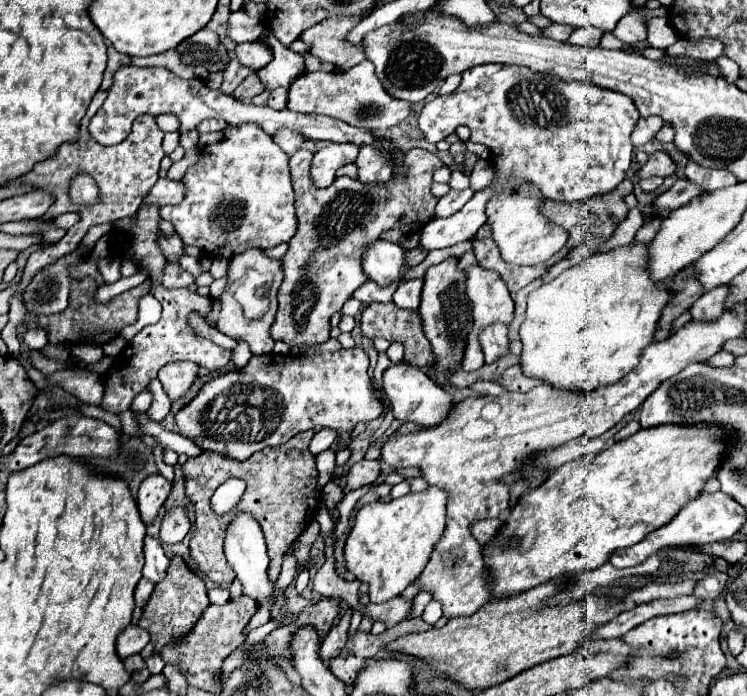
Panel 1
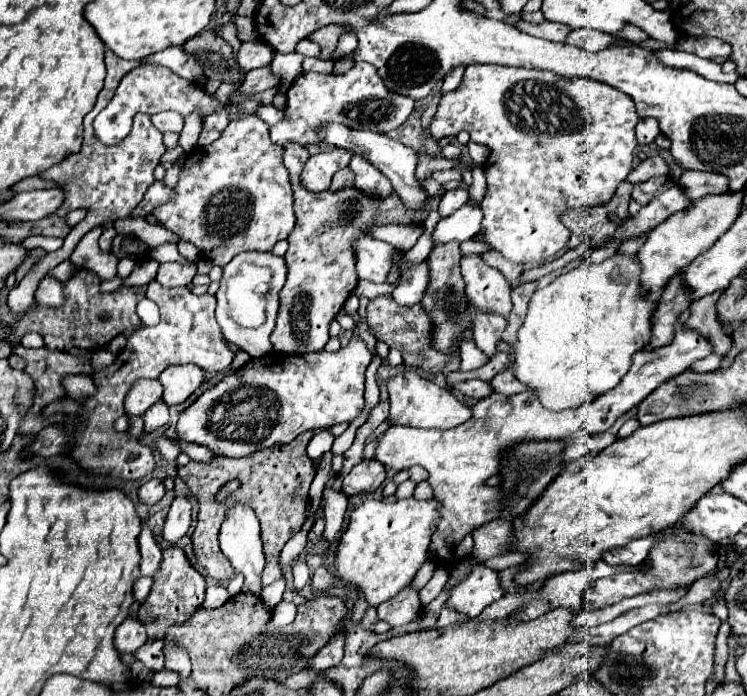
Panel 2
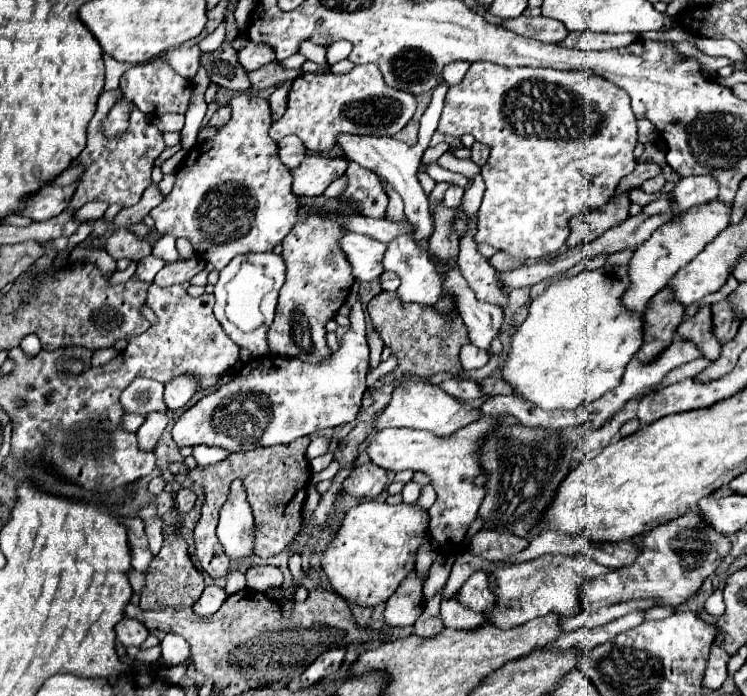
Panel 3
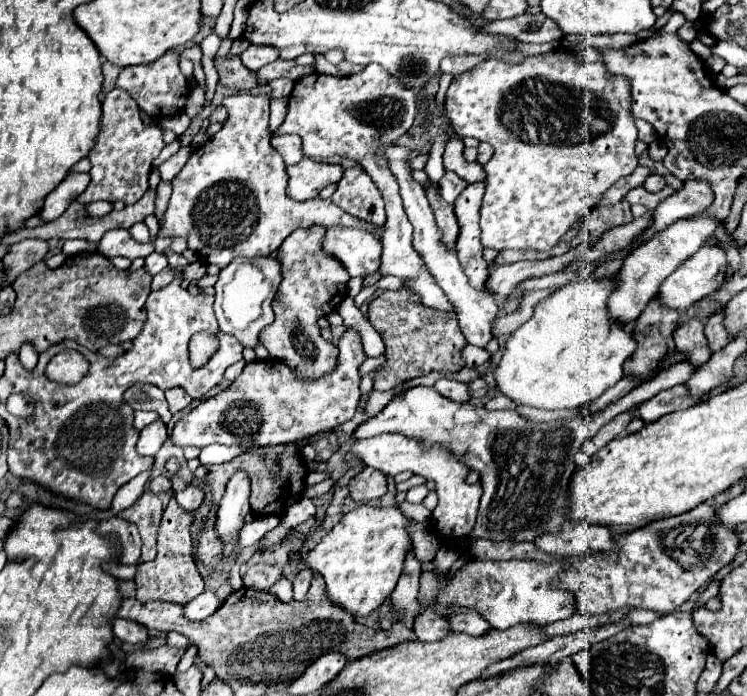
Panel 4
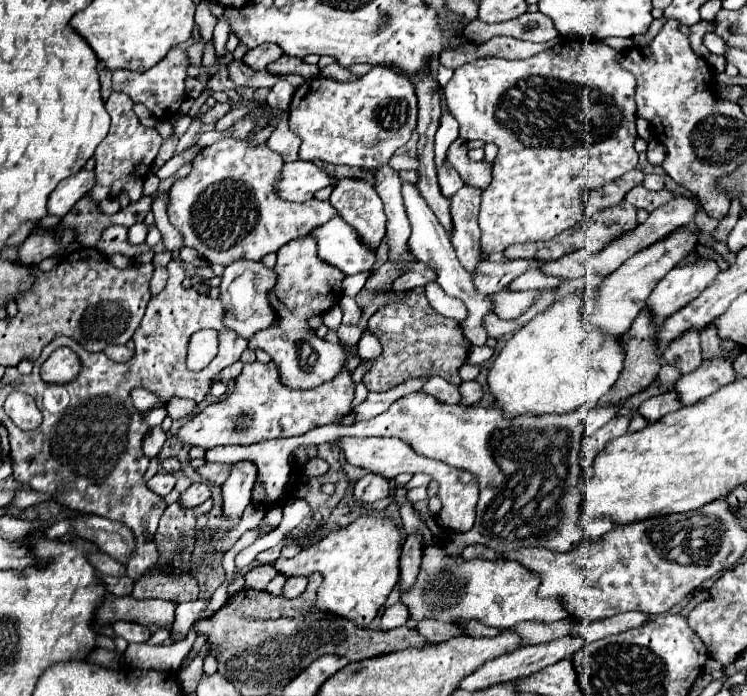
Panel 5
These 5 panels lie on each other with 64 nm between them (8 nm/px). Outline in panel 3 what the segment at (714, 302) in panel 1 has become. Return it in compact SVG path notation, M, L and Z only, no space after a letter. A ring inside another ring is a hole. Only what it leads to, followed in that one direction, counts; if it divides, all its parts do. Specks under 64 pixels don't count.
M710 306L700 308L692 318L688 318L678 326L678 336L698 346L702 358L706 360L714 360L722 348L722 344L714 342L714 334L710 334L710 326L712 326Z

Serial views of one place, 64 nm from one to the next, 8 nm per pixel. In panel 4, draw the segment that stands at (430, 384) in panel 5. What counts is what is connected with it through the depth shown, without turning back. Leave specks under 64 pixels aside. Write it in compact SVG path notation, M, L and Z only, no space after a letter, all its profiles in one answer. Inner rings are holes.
M440 378L440 380L436 380L436 384L432 388L438 390L438 394L442 394L444 398L448 398L452 402L466 402L466 400L470 400L468 384L464 384L464 382Z

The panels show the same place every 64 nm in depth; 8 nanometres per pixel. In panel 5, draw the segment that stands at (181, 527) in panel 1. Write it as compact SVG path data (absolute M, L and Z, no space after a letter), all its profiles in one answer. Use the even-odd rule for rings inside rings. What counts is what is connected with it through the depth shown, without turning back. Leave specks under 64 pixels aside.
M196 482L192 484L182 496L180 496L180 504L186 506L186 508L196 508L200 506L204 500L210 498L210 486L206 482Z

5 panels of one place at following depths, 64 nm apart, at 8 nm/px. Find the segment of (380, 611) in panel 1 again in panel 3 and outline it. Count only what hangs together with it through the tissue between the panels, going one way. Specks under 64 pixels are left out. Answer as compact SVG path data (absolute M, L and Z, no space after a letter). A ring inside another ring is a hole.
M416 570L410 572L408 578L398 586L398 590L388 598L384 618L388 626L412 626L416 618L424 610L424 596L422 596L422 578Z

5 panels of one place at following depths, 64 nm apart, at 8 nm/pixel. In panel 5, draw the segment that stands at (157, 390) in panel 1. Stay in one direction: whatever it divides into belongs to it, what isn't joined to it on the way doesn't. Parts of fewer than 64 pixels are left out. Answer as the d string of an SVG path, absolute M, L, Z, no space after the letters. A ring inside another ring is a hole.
M160 426L158 428L152 428L150 434L146 434L146 442L142 444L142 450L144 450L144 454L148 458L152 458L152 456L160 454L164 442L166 442L166 434L162 432L162 428Z

